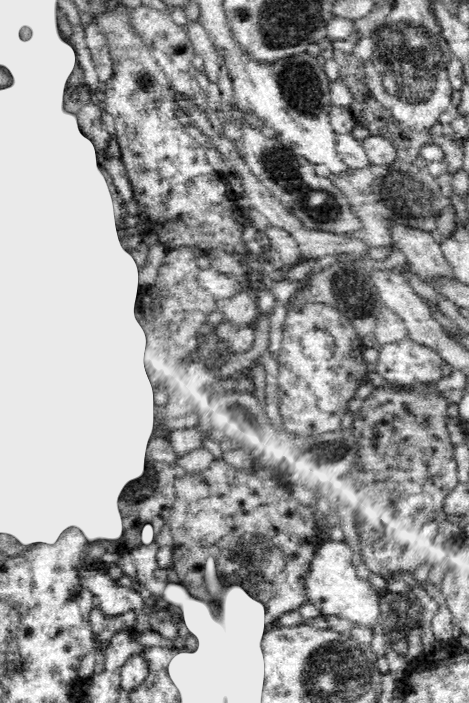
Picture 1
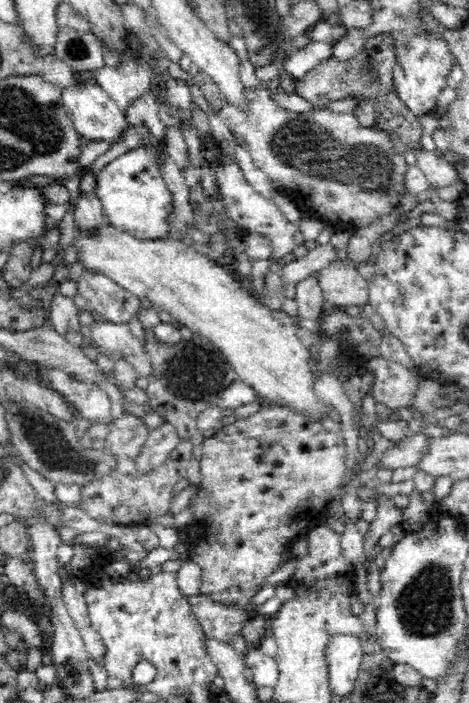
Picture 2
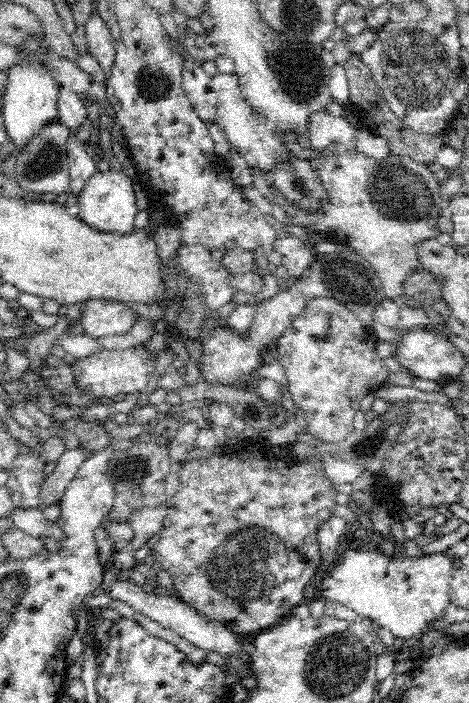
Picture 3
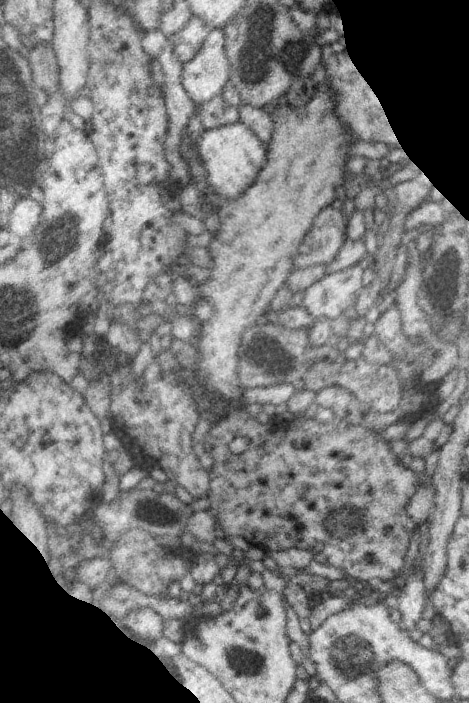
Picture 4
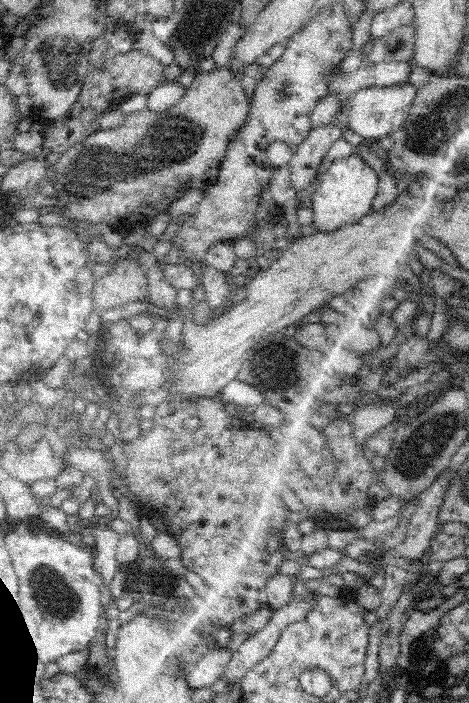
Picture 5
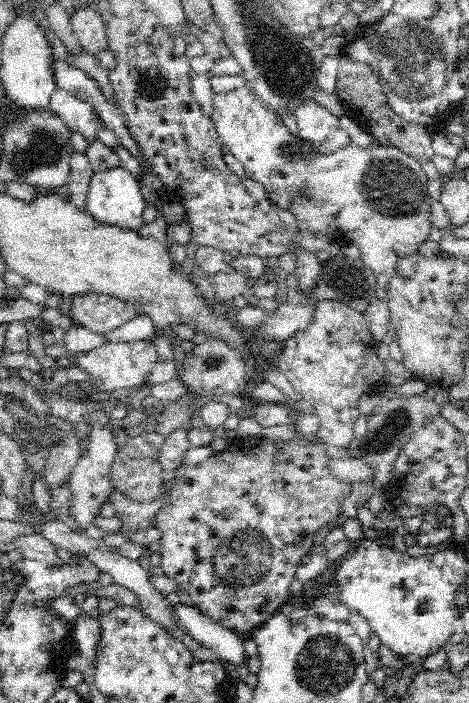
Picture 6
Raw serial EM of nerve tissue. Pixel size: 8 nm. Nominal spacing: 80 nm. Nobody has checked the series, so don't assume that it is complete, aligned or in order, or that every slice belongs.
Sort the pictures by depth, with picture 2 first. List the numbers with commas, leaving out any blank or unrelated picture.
2, 5, 4, 6, 3, 1

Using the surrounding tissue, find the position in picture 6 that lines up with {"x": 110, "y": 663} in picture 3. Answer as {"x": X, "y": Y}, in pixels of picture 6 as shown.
{"x": 118, "y": 663}

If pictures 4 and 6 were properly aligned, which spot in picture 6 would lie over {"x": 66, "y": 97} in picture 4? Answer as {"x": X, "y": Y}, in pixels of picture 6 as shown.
{"x": 203, "y": 44}

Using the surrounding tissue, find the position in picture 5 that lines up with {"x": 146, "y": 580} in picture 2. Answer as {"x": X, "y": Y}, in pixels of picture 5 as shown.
{"x": 314, "y": 586}

